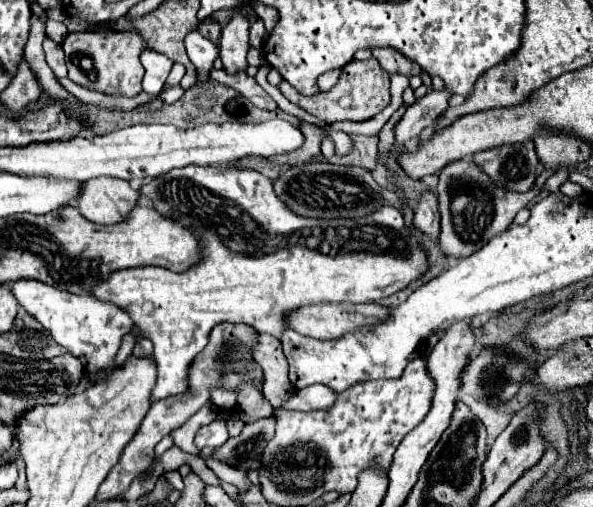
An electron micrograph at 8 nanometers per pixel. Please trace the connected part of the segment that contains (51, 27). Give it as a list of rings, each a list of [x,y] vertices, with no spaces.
[[[46,19],[46,35],[56,41],[56,43],[62,43],[64,37],[68,35],[68,29],[64,23],[58,23],[58,21],[52,21],[52,19]]]

